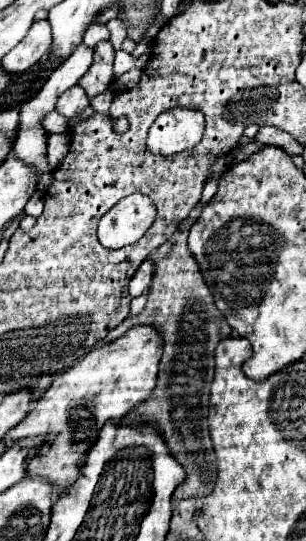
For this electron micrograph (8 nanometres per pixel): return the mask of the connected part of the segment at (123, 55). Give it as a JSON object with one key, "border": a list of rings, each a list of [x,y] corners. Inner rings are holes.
{"border":[[[122,49],[114,53],[114,73],[116,73],[116,77],[120,77],[122,73],[130,71],[132,67],[138,67],[138,69],[146,67],[146,57],[140,57],[140,59],[134,61],[132,55],[126,53],[126,51],[122,51]]]}

